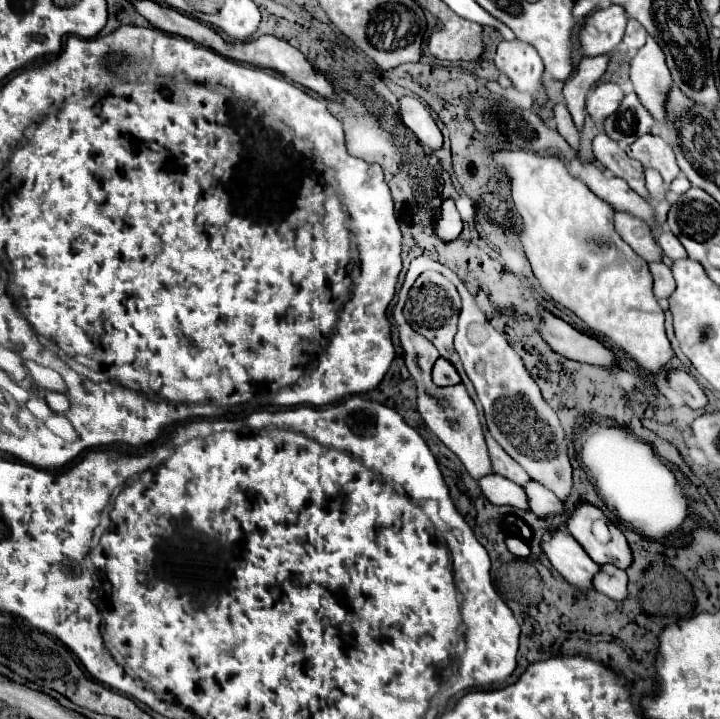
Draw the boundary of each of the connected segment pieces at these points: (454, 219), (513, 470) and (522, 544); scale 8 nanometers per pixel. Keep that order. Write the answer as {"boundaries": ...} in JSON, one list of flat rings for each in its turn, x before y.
{"boundaries":[[[446,199,440,205,440,217,434,221,434,233,442,241,454,241,462,231,462,219,454,207,452,199]],[[486,441,488,443,488,453,490,453,490,461,492,461,492,469,504,477,508,477,510,481,524,485,530,477,528,473,524,473,524,469,496,443,496,441]],[[508,537,508,539,506,539,506,545,508,545,510,553,514,553,516,557,526,559,526,557,530,555,530,547,528,547,528,545,526,545,526,541,524,541,524,539,520,539,520,537]]]}

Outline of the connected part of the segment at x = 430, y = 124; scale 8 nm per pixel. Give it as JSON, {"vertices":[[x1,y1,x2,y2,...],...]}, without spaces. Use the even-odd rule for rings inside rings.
{"vertices":[[402,97,400,115,402,115,404,125,410,127,424,145,428,145,434,151,442,147,442,143,444,143,442,133,430,115,430,109,422,101,418,101,414,97]]}

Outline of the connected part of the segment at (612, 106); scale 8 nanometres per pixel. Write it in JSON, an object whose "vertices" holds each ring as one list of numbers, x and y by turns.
{"vertices":[[600,83,586,97,586,111,594,121,604,121,618,109,622,97,624,93,616,83]]}

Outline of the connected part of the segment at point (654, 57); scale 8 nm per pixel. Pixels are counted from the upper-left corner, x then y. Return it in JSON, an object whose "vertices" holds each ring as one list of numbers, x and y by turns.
{"vertices":[[652,35,636,53,630,65,630,79,642,105,654,113,654,119,666,123,666,101,668,91,672,89,672,77,666,65,666,55]]}

